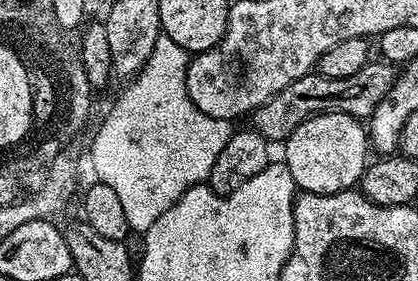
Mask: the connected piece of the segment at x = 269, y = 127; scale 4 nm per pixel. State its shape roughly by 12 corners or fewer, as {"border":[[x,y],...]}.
{"border":[[395,67],[344,80],[311,72],[257,106],[252,129],[282,144],[317,114],[369,119]]}

